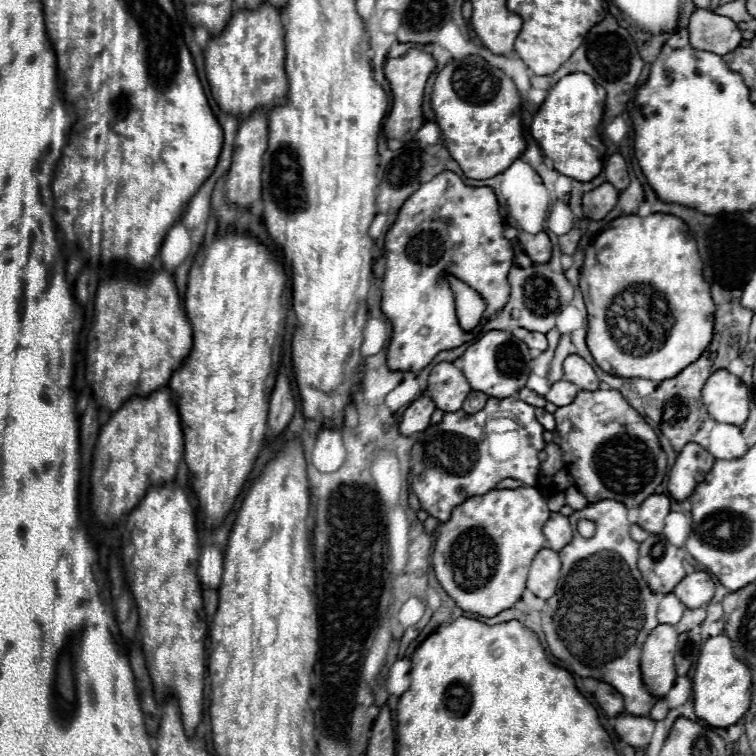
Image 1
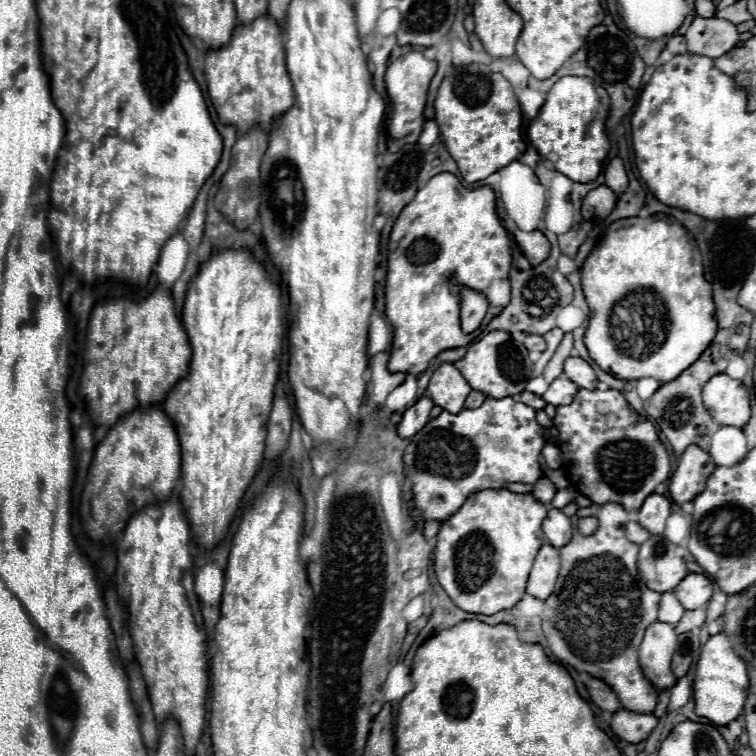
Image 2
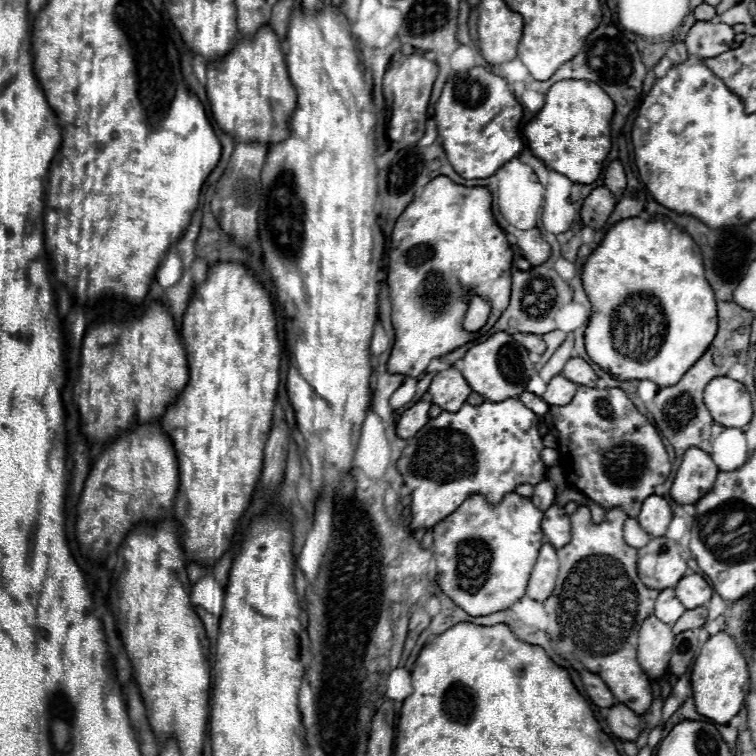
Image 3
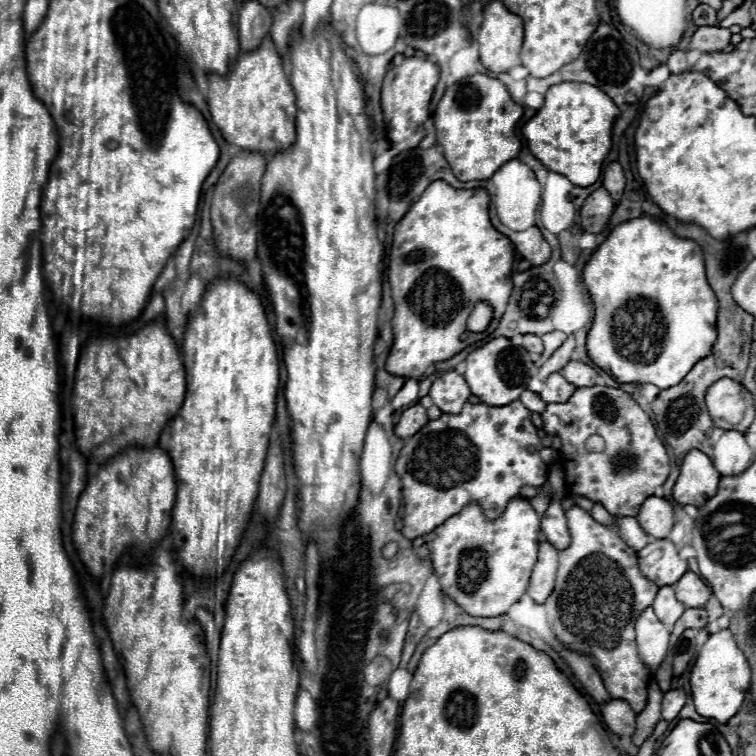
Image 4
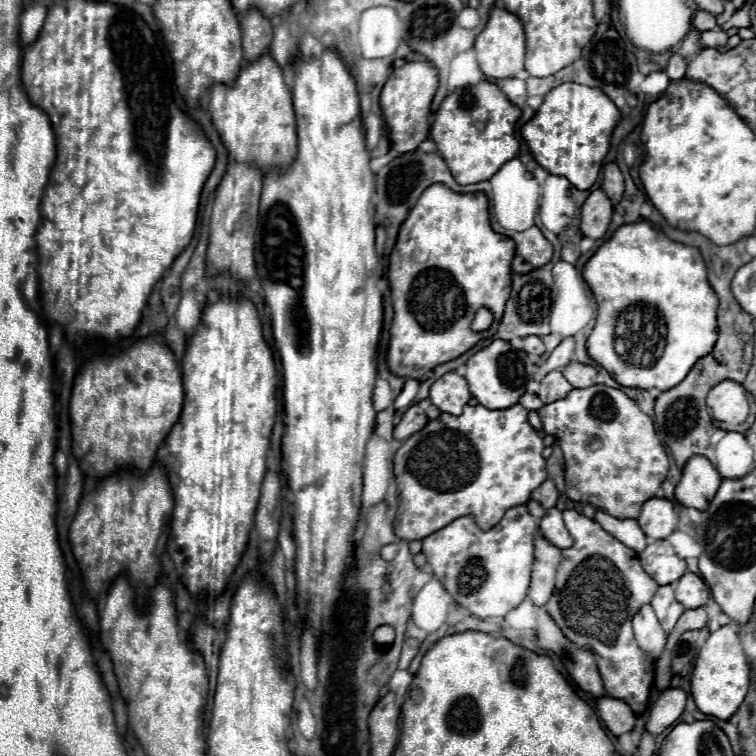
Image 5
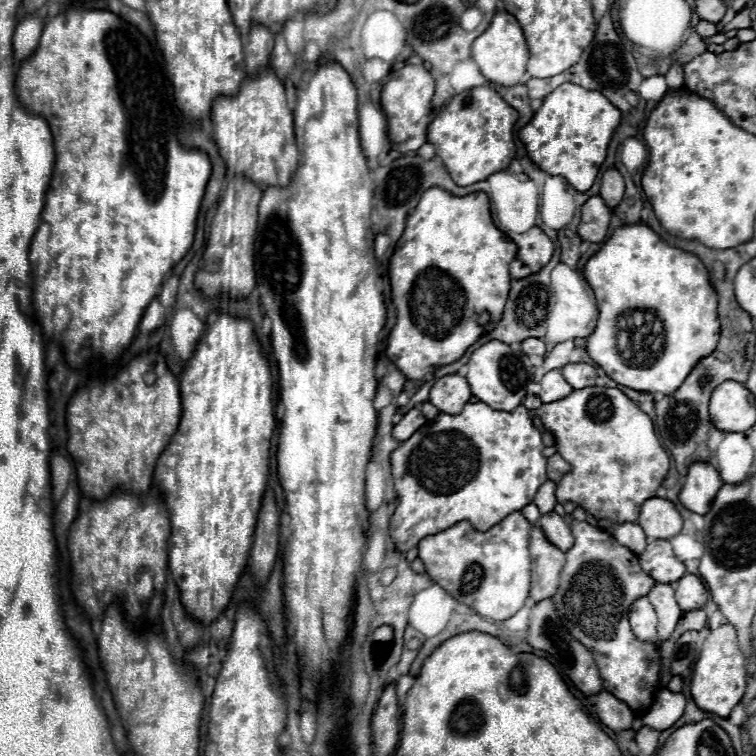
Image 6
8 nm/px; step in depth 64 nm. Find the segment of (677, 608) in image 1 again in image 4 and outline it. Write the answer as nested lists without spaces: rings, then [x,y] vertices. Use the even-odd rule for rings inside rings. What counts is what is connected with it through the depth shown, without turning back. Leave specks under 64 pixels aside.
[[[662,586],[656,594],[656,600],[652,604],[658,620],[664,624],[664,626],[674,626],[676,620],[684,614],[684,604],[680,604],[674,596],[674,588],[672,586]]]

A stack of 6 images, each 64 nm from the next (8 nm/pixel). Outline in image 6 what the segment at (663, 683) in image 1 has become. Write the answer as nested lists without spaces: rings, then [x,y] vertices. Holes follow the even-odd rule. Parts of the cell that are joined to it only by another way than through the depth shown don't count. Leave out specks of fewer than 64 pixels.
[[[646,598],[634,600],[634,604],[632,604],[630,612],[628,612],[628,620],[630,620],[632,632],[640,640],[660,646],[660,640],[658,640],[658,634],[656,634],[656,622],[658,622],[656,612],[654,612],[652,604],[648,604]]]

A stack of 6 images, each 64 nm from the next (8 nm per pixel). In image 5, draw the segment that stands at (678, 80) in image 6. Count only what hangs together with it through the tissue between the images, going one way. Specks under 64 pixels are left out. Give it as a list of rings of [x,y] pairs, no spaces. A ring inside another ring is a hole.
[[[674,54],[668,62],[668,68],[666,68],[666,74],[670,80],[682,80],[684,78],[684,72],[686,72],[686,60],[678,54]]]

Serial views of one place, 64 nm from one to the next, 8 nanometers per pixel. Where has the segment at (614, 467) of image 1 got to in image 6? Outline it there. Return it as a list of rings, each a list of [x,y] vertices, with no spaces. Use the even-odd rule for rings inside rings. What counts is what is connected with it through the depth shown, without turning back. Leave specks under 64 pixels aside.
[[[582,388],[580,392],[572,392],[562,400],[542,404],[538,408],[538,416],[544,422],[544,428],[550,430],[556,438],[556,448],[560,456],[572,466],[568,474],[562,476],[562,480],[556,484],[556,498],[560,504],[572,502],[576,508],[586,510],[590,516],[598,520],[608,520],[612,524],[620,522],[636,522],[636,516],[640,514],[640,508],[644,500],[650,500],[656,496],[656,490],[660,488],[670,460],[664,452],[658,436],[654,434],[652,420],[618,388]]]

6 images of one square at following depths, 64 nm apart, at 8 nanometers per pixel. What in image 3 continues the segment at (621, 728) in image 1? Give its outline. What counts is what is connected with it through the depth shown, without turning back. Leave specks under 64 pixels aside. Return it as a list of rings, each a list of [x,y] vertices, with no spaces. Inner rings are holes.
[[[616,702],[612,708],[608,708],[608,716],[606,722],[610,726],[610,730],[624,738],[624,740],[636,740],[642,732],[642,720],[638,714],[634,714],[626,704]]]

